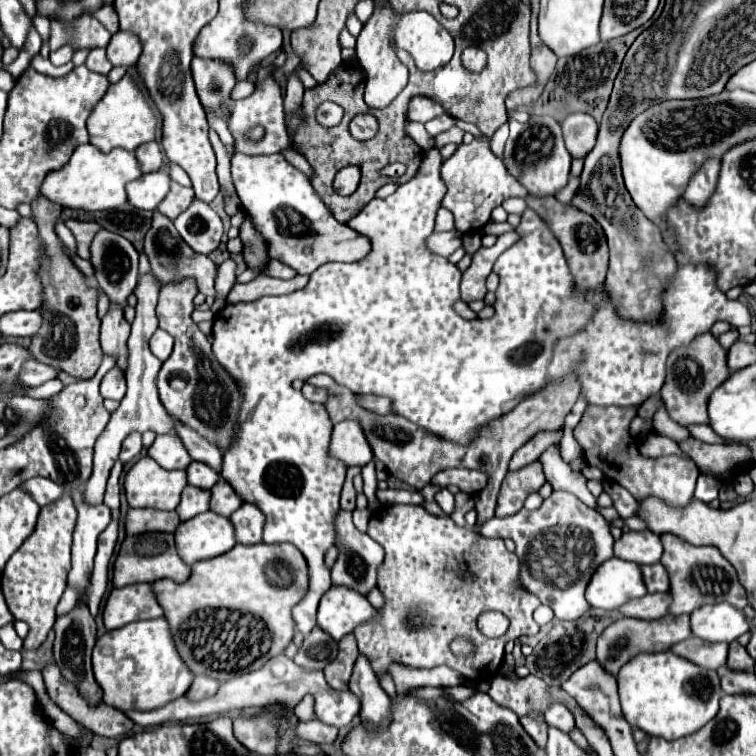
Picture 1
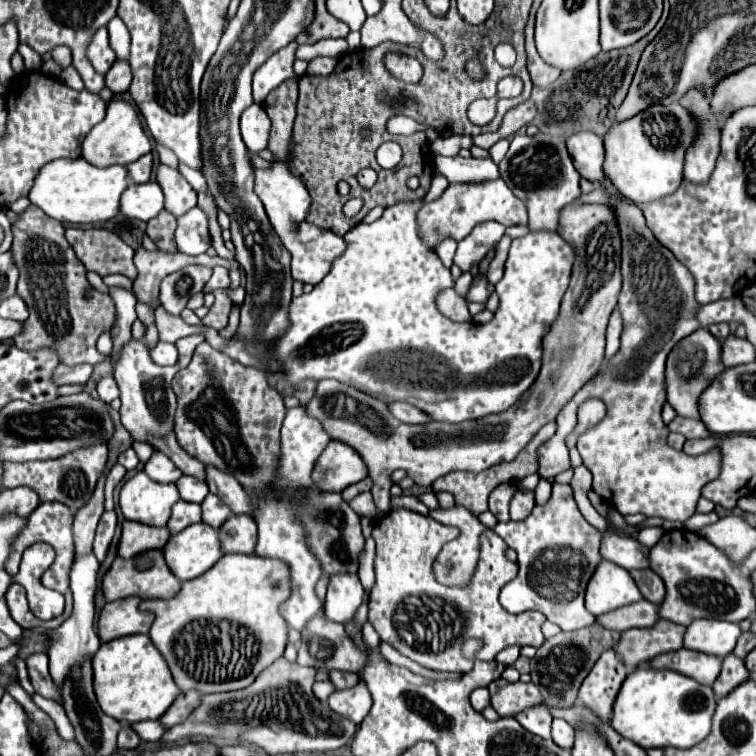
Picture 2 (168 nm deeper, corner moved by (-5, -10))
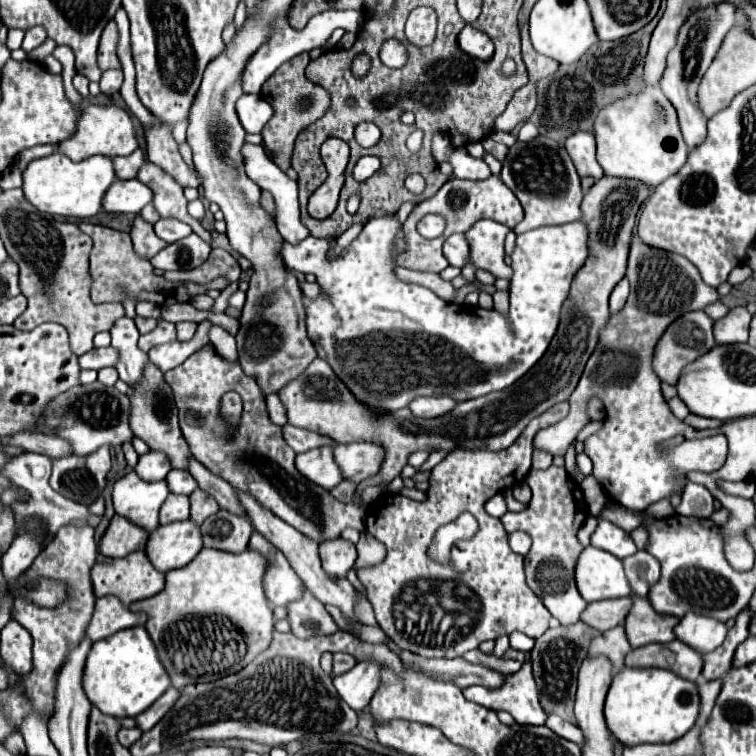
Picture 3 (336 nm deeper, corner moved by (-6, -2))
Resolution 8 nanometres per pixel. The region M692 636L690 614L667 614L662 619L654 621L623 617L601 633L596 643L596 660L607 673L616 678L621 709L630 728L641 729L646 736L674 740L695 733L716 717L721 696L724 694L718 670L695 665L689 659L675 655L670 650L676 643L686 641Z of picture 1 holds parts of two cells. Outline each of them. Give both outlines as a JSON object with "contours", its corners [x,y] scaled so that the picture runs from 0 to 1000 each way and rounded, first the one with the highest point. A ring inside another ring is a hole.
{"contours":[[[[882,812],[865,821],[824,816],[799,832],[788,851],[788,873],[810,896],[817,897],[820,885],[845,864],[886,860],[894,851],[915,843],[913,812]]],[[[888,860],[845,864],[839,872],[824,880],[815,901],[821,938],[833,963],[844,963],[853,968],[854,974],[876,975],[881,979],[907,975],[931,962],[937,954],[947,948],[952,937],[954,921],[958,918],[954,913],[950,886],[933,885],[919,880],[911,872],[893,866]]]]}

